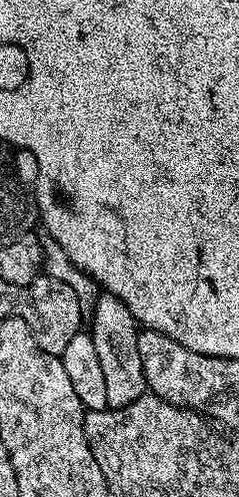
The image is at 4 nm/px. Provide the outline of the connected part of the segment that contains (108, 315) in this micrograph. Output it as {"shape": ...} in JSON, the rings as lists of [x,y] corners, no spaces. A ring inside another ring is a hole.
{"shape":[[[103,292],[96,297],[95,314],[89,319],[89,333],[93,348],[97,348],[97,360],[101,363],[101,373],[105,375],[105,400],[114,408],[133,404],[143,394],[148,393],[145,368],[141,368],[141,352],[137,349],[140,327],[129,308],[117,296]]]}

